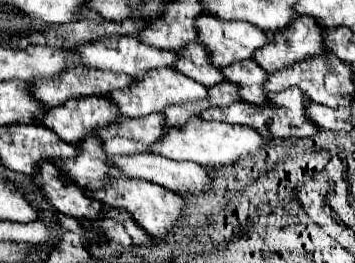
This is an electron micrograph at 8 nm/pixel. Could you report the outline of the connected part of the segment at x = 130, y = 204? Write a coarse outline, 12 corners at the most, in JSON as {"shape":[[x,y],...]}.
{"shape":[[115,177],[89,199],[125,209],[151,237],[163,239],[183,197],[143,179]]}

